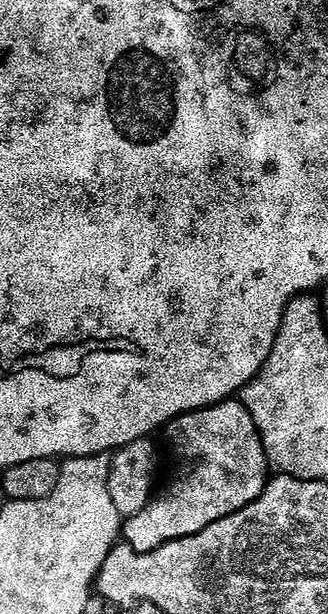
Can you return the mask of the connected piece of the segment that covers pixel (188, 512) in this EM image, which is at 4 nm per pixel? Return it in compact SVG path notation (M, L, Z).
M229 400L205 410L192 410L169 422L166 433L176 457L176 475L142 512L130 516L122 526L123 541L139 554L194 536L210 528L210 524L246 508L262 496L270 477L270 459L243 401Z

